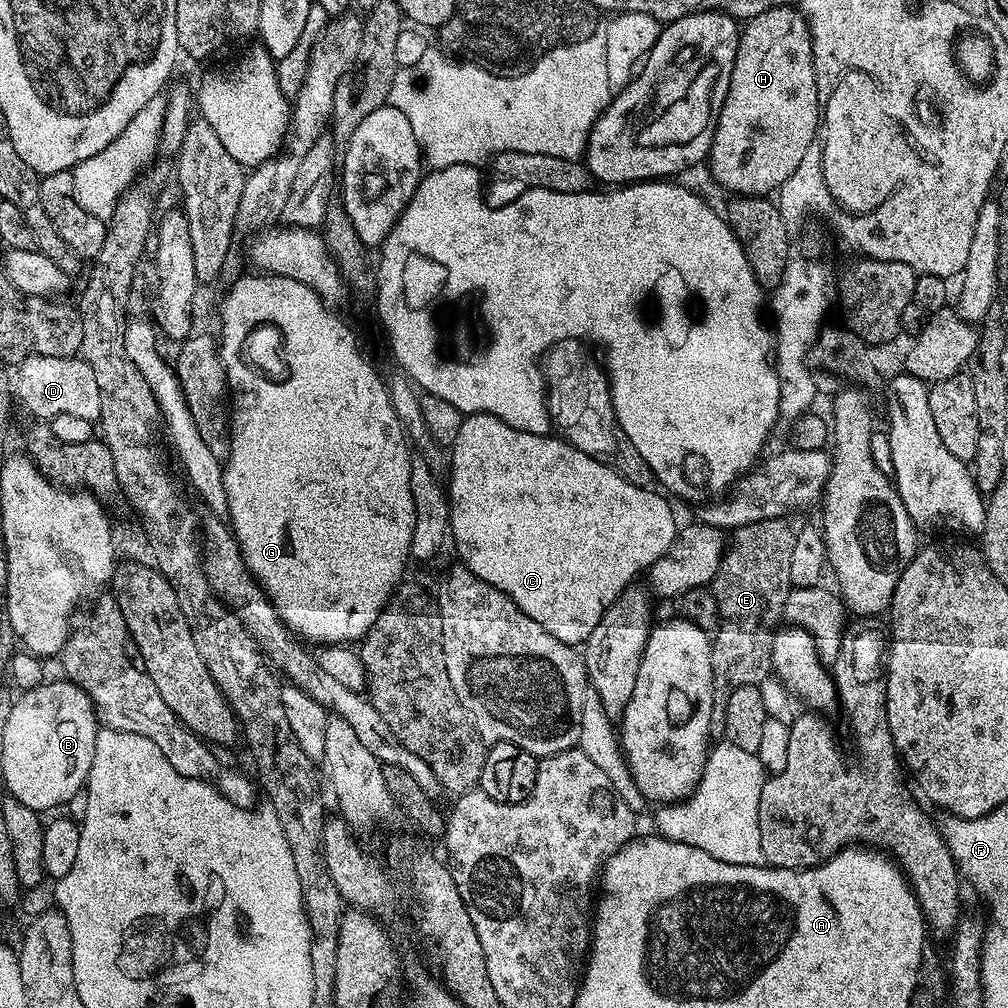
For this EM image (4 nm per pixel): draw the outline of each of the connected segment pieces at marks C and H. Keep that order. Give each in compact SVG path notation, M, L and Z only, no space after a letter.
M474 412L465 415L458 426L458 434L450 445L452 451L452 469L448 472L448 486L446 485L446 499L448 502L448 522L450 525L450 540L456 543L456 552L465 568L470 569L479 580L494 586L498 591L505 592L542 630L554 634L558 642L566 642L573 646L583 645L585 640L594 634L594 626L602 622L602 614L611 604L621 596L624 591L633 583L632 580L639 572L647 573L652 564L658 562L660 558L675 542L678 533L676 526L676 516L672 513L672 508L667 504L659 491L651 492L648 486L641 486L639 483L627 480L617 473L610 465L595 460L588 452L578 450L574 445L570 445L559 435L549 434L539 436L538 434L526 434L522 430L514 430L506 426L498 418L494 418L485 412Z
M771 8L743 25L730 86L725 88L714 116L716 129L706 161L706 168L728 194L768 196L775 193L786 178L798 170L798 162L802 162L810 142L818 138L822 124L822 93L816 85L812 36L808 33L807 20L794 8Z

